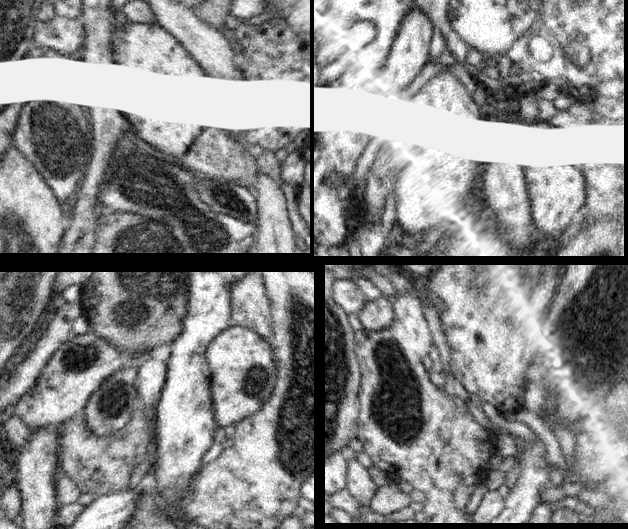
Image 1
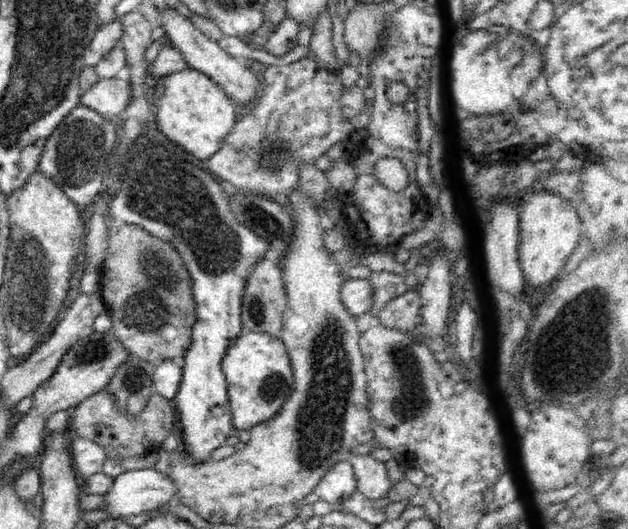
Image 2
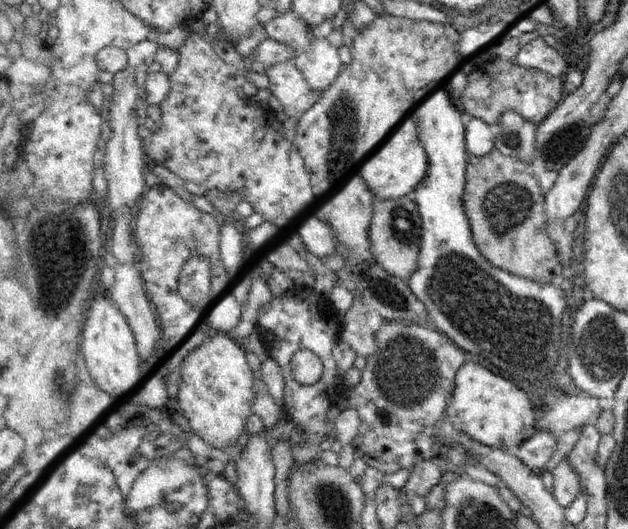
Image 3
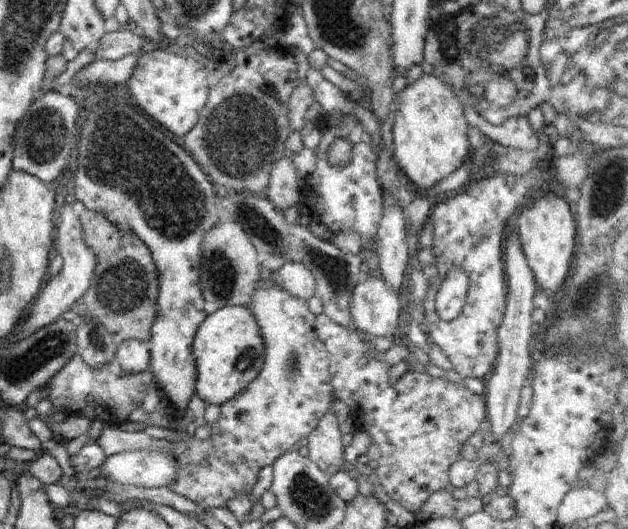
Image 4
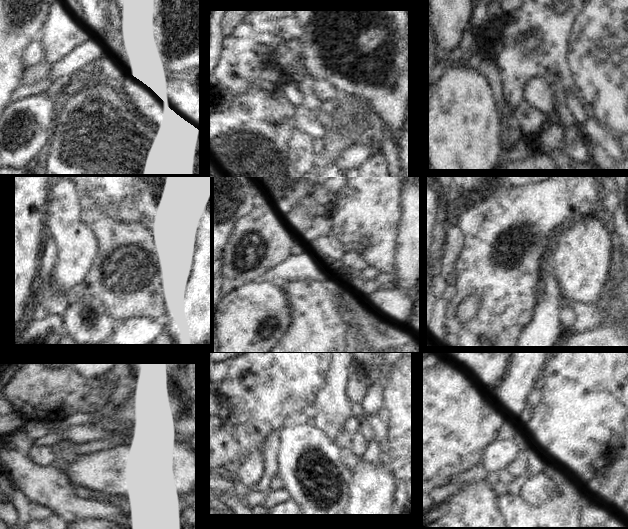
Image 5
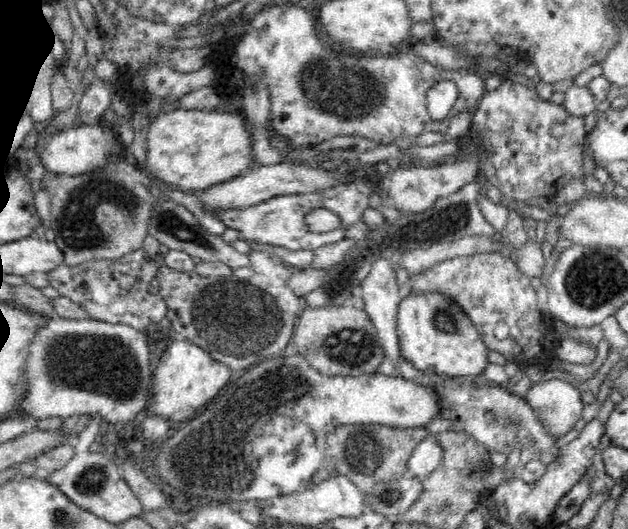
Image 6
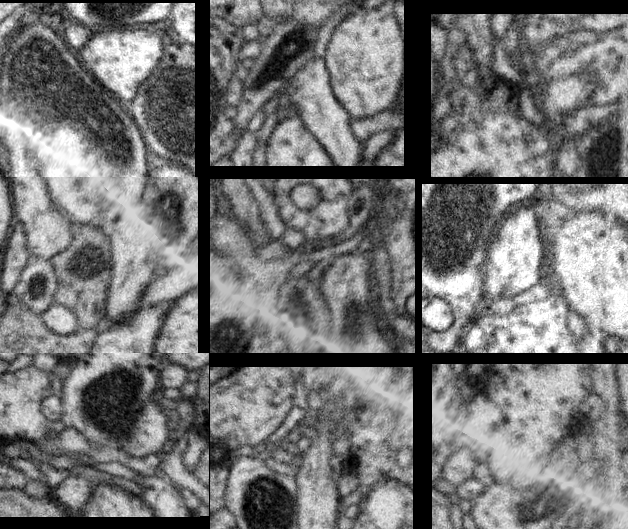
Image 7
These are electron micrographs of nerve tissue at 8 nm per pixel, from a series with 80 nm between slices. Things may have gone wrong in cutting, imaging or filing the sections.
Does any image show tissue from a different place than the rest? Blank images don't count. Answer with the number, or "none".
none

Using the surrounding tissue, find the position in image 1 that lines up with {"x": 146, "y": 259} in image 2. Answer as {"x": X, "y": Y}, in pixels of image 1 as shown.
{"x": 129, "y": 245}

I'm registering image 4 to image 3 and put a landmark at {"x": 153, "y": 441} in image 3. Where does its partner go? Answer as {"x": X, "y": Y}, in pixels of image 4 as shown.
{"x": 503, "y": 103}

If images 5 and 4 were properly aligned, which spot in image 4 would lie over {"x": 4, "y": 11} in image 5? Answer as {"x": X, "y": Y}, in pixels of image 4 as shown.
{"x": 15, "y": 7}

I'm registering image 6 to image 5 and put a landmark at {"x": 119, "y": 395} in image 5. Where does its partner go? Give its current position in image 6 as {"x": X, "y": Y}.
{"x": 475, "y": 422}

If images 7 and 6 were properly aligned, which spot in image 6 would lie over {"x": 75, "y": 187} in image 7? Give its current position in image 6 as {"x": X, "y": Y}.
{"x": 296, "y": 465}

